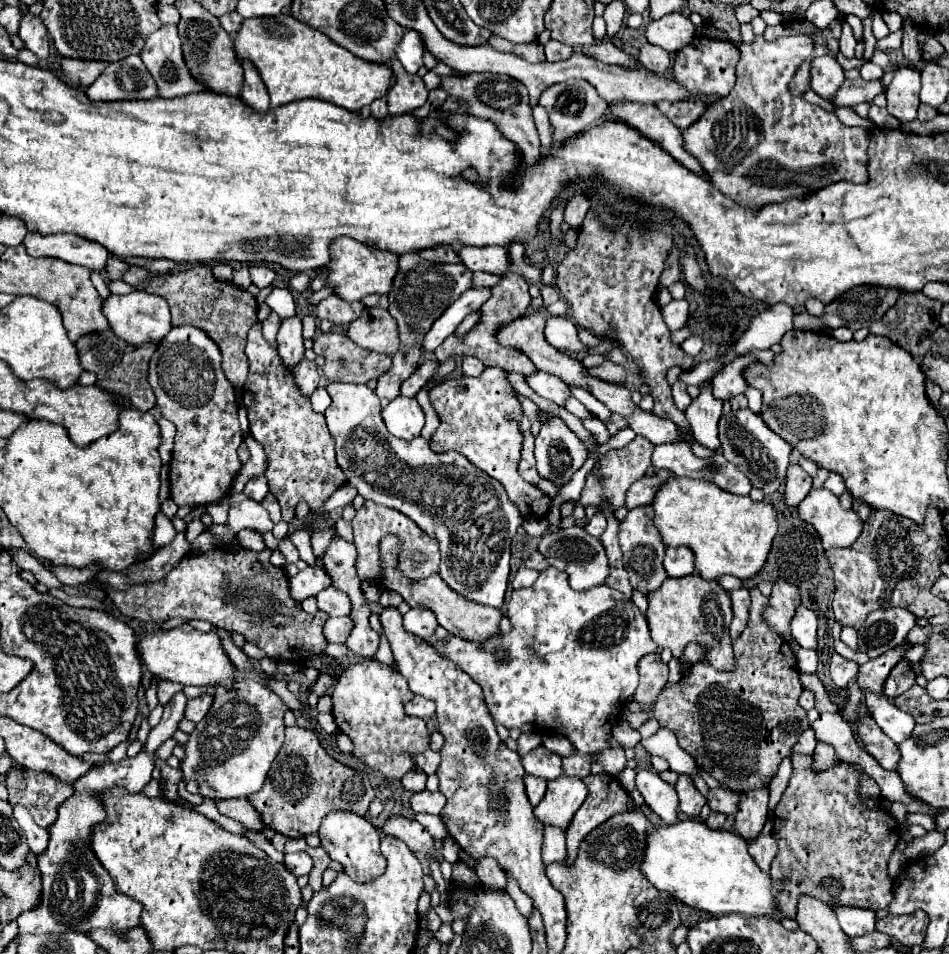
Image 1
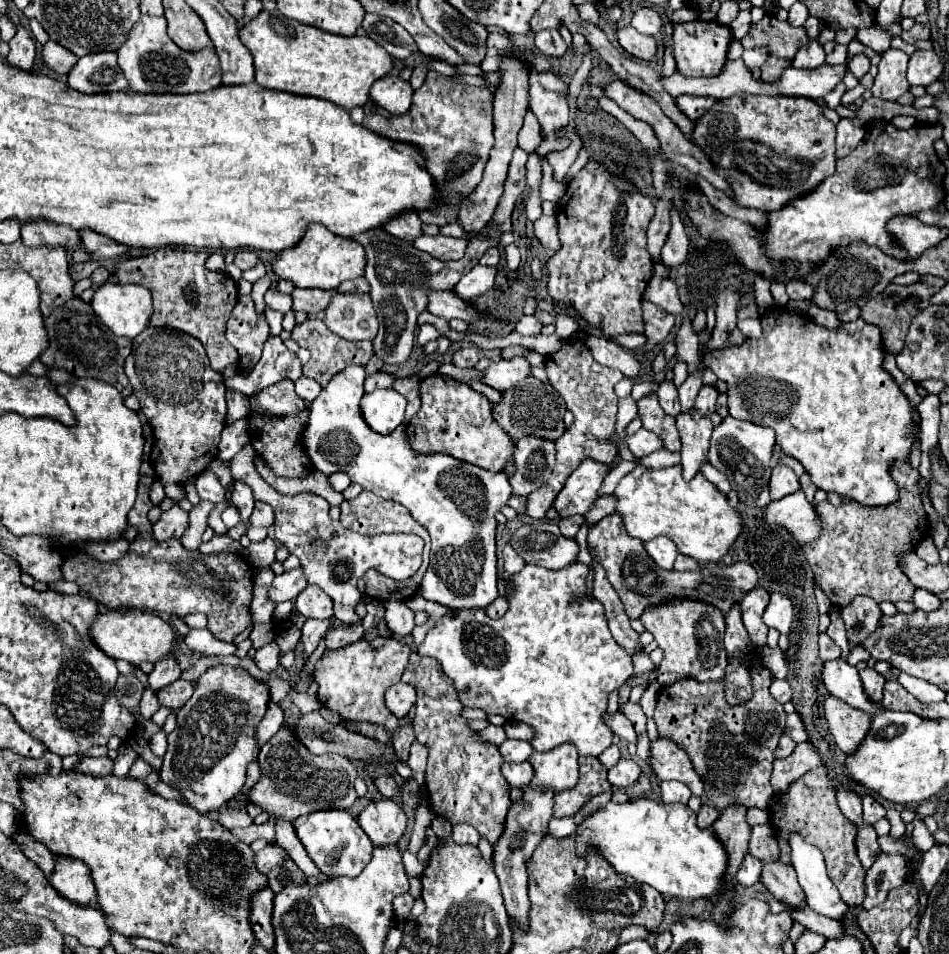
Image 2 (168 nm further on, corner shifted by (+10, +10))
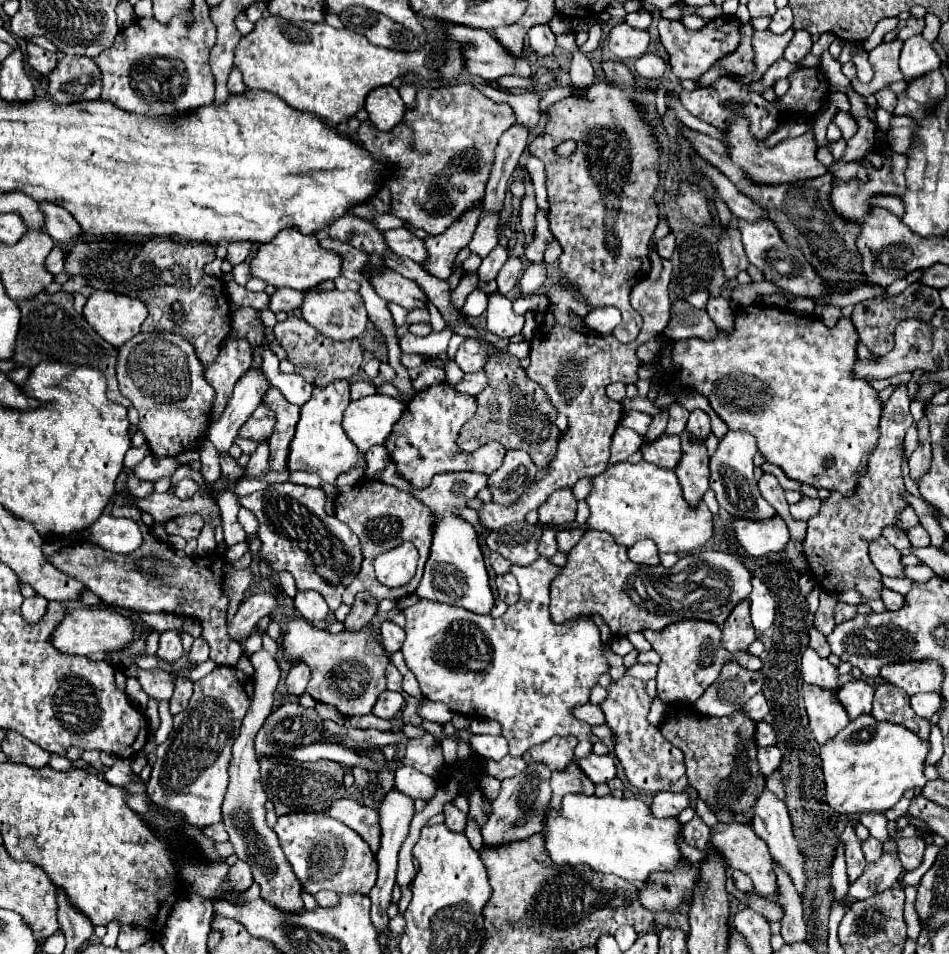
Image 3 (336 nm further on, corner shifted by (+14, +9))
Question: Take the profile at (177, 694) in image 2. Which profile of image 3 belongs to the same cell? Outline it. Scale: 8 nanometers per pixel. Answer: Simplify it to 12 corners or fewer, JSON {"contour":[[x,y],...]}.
{"contour":[[138,669],[138,681],[148,697],[168,701],[174,679],[162,669]]}

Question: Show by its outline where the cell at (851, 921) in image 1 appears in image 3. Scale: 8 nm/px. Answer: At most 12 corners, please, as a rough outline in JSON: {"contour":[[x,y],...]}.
{"contour":[[764,789],[752,829],[774,861],[806,893],[806,859],[786,803]]}

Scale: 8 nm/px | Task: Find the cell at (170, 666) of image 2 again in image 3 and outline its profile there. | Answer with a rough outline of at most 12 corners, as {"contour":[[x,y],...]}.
{"contour":[[178,631],[160,635],[158,659],[176,663],[184,655]]}

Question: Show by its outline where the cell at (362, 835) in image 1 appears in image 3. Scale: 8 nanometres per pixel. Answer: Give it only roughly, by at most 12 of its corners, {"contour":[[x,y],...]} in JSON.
{"contour":[[324,813],[274,831],[304,891],[368,895],[366,841]]}

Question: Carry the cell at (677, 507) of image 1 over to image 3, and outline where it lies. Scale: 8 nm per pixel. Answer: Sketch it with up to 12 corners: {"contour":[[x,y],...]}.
{"contour":[[646,461],[594,477],[586,525],[688,555],[714,537],[676,473]]}

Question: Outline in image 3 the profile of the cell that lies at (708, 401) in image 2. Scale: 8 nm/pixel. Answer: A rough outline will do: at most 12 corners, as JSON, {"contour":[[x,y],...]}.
{"contour":[[702,409],[690,413],[686,429],[706,439],[710,433],[710,417]]}

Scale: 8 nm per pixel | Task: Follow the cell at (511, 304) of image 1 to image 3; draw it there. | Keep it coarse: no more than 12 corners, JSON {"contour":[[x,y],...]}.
{"contour":[[510,257],[496,277],[502,295],[522,277],[522,261]]}

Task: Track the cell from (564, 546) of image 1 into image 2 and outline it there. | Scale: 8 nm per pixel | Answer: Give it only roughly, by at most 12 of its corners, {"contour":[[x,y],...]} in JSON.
{"contour":[[556,522],[520,526],[510,546],[526,564],[560,570],[578,556]]}

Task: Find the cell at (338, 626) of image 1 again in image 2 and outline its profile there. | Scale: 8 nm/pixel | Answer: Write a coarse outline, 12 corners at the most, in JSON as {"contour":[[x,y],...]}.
{"contour":[[306,620],[302,626],[304,660],[330,630],[330,620]]}

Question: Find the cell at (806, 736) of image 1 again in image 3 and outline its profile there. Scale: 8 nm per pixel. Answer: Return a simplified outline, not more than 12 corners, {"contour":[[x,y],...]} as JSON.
{"contour":[[760,747],[760,771],[768,777],[782,763],[778,747]]}

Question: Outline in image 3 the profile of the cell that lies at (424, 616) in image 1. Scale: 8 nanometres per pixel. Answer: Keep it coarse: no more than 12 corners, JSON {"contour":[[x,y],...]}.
{"contour":[[384,621],[382,645],[388,653],[398,651],[406,631],[394,621]]}

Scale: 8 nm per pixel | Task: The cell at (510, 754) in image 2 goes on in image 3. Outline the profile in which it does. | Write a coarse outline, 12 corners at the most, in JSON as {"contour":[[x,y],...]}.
{"contour":[[476,735],[472,749],[484,759],[502,759],[510,747],[500,737]]}

